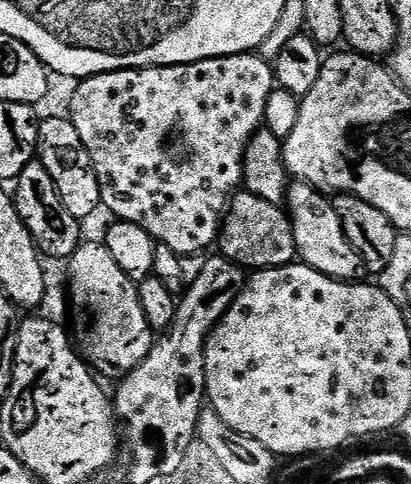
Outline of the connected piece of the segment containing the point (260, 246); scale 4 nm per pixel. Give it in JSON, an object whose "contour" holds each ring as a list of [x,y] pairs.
{"contour":[[[242,189],[230,200],[230,207],[222,220],[222,232],[216,244],[221,258],[231,259],[251,272],[266,271],[270,267],[287,267],[298,259],[296,237],[292,233],[290,216],[279,204],[264,201]]]}

